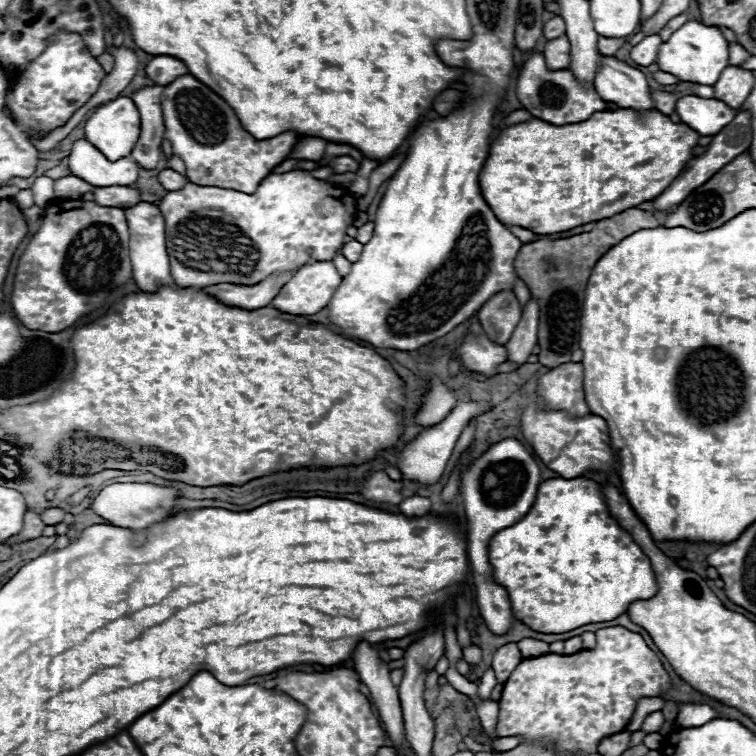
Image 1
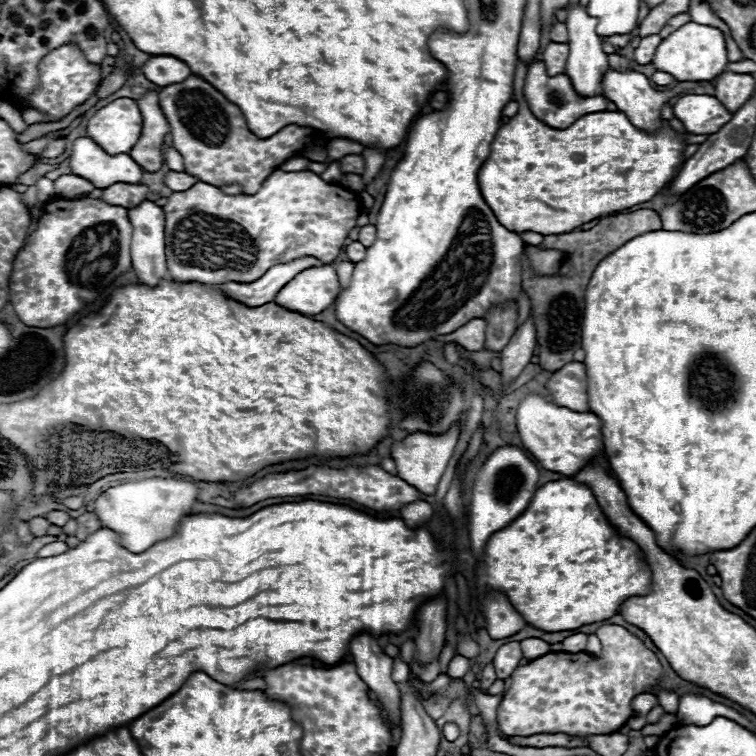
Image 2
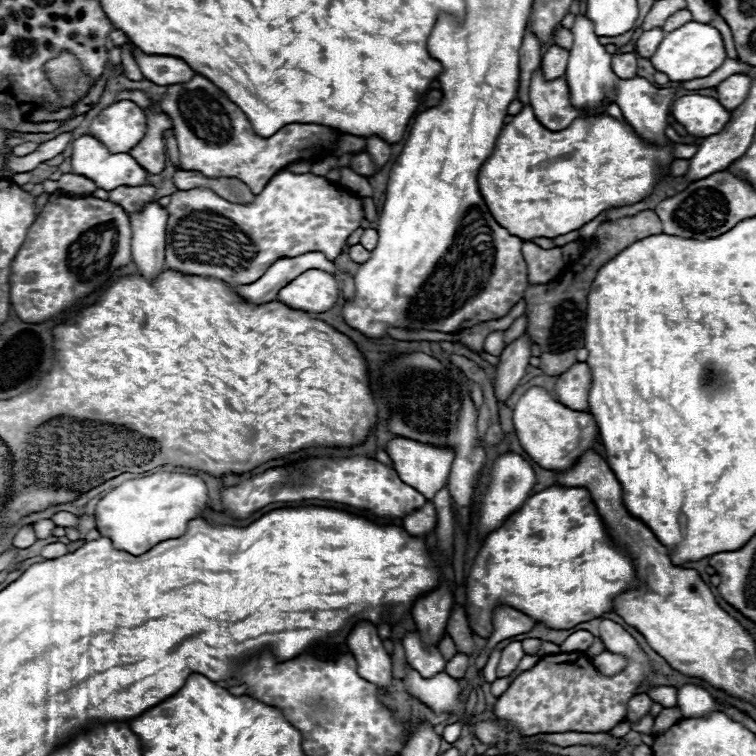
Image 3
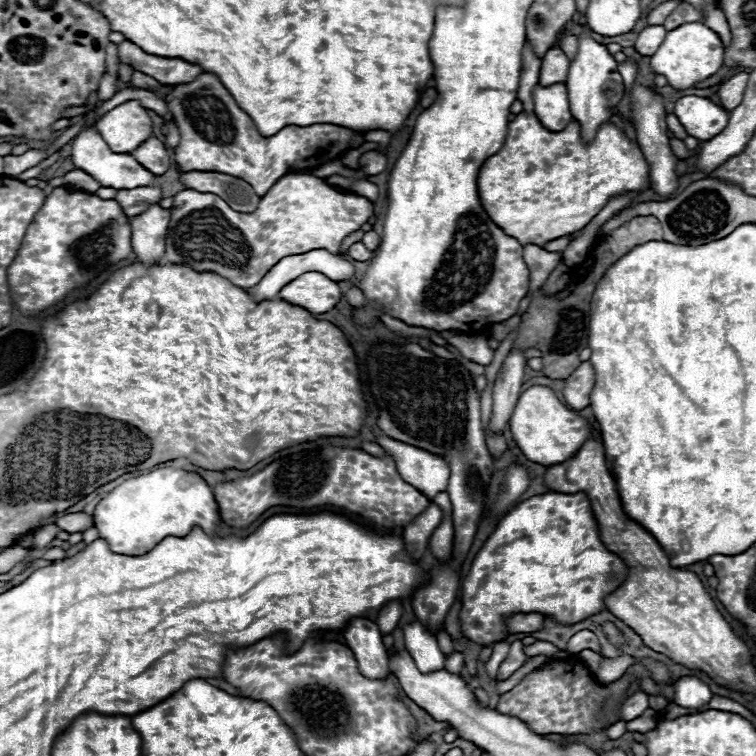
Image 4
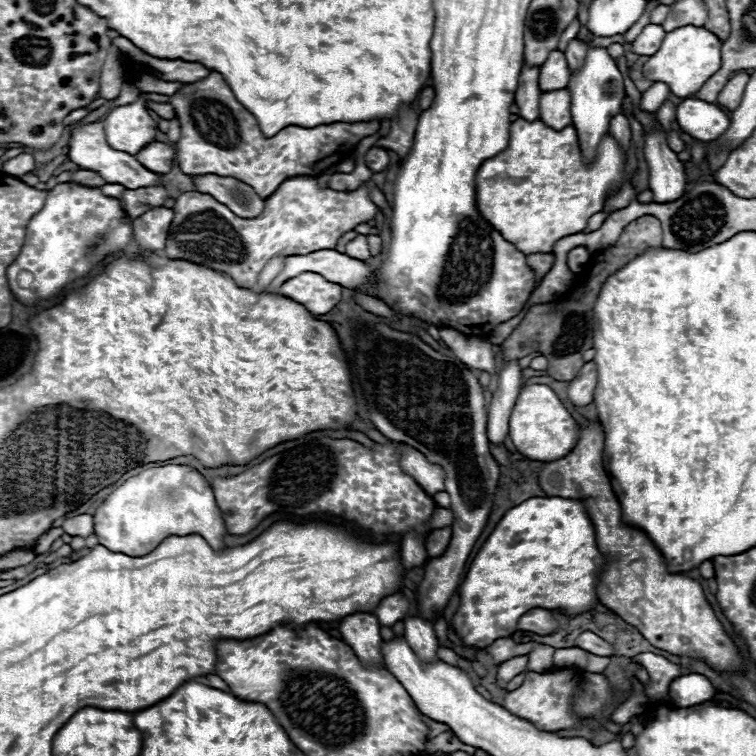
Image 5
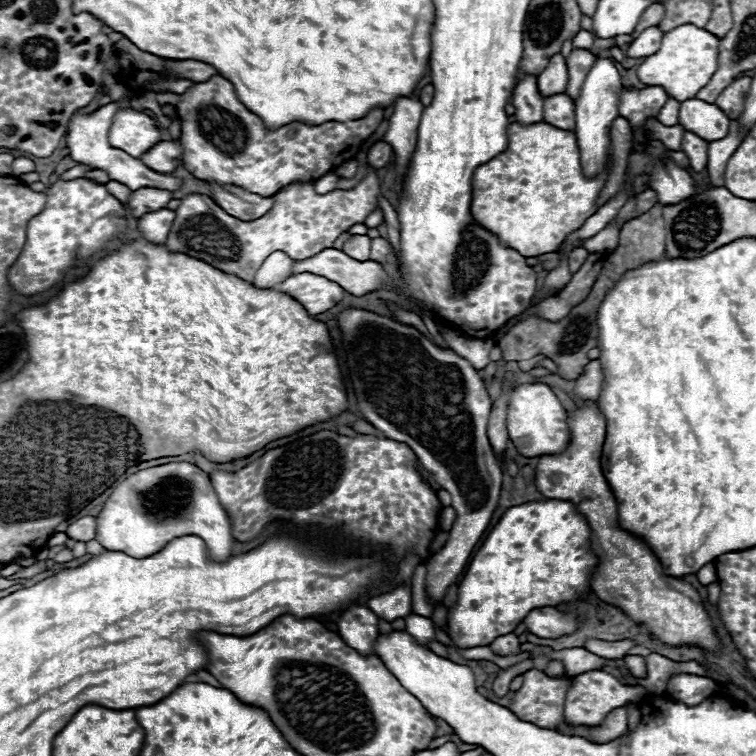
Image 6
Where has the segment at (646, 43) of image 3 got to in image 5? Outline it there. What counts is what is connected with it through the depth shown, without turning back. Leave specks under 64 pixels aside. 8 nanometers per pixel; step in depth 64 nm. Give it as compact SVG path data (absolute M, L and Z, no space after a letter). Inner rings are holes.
M648 24L642 30L642 34L632 42L632 52L640 54L640 56L650 56L650 54L654 54L660 48L664 36L666 36L666 32L664 32L662 26Z

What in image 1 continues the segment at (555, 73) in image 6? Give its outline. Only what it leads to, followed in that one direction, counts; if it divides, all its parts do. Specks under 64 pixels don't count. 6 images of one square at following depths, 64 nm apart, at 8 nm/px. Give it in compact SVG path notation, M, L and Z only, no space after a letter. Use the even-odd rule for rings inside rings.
M566 36L548 40L544 46L544 58L550 70L562 70L570 66L570 43Z

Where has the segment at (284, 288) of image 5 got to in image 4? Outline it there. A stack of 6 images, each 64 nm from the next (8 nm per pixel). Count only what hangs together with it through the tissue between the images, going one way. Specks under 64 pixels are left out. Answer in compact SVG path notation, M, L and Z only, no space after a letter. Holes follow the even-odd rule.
M304 272L302 276L286 284L278 296L294 306L306 308L312 314L324 314L340 302L342 292L338 282L326 278L324 274Z

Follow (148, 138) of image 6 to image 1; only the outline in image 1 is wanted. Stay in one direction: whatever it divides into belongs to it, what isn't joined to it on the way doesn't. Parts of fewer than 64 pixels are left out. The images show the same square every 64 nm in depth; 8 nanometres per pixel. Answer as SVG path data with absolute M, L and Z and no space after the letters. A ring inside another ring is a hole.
M118 96L94 110L84 134L108 160L126 158L140 136L140 114L130 98Z

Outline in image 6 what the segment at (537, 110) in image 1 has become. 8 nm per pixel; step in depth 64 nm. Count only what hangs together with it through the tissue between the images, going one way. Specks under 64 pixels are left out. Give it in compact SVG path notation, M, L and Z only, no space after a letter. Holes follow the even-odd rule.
M568 94L544 98L544 122L560 130L574 130L574 102Z

